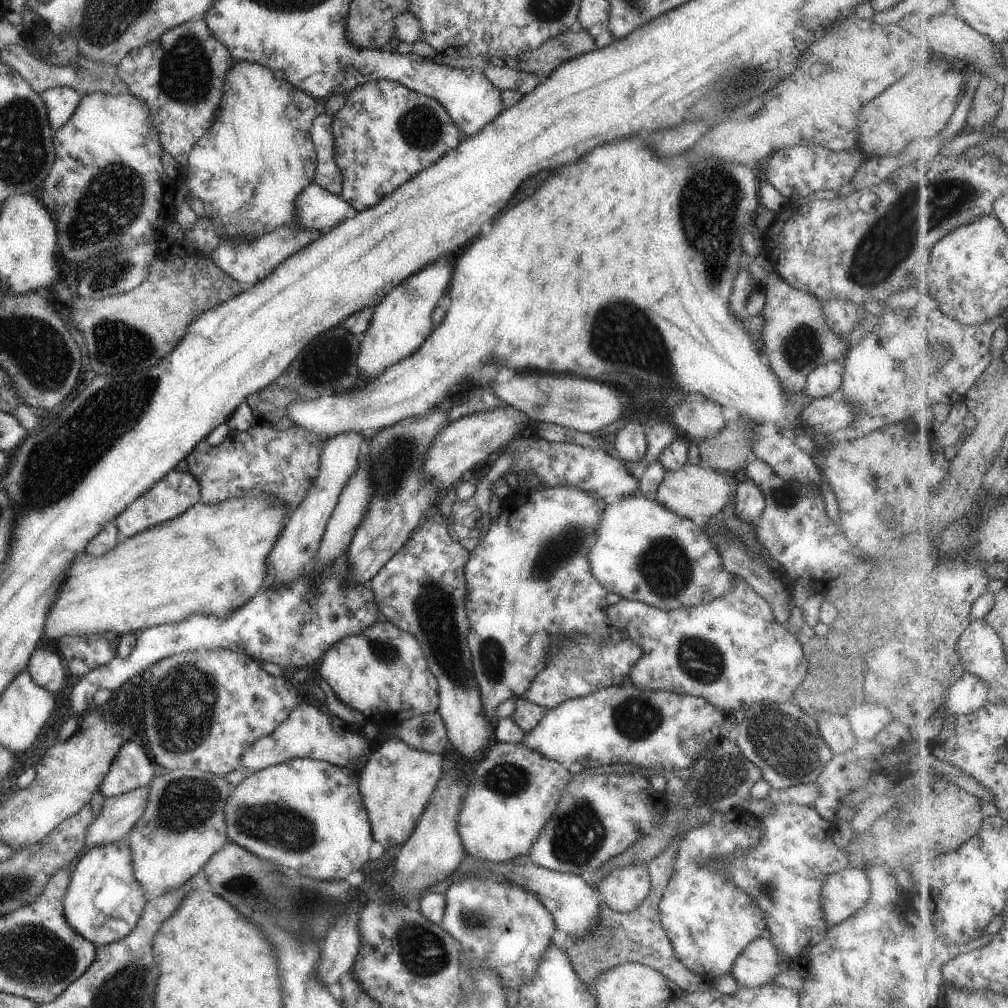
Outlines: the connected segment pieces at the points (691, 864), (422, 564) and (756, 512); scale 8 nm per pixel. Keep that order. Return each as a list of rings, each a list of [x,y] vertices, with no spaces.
[[[736,808],[724,814],[713,814],[705,826],[693,828],[677,842],[671,876],[659,898],[657,915],[673,956],[685,970],[707,984],[728,974],[735,958],[753,940],[767,933],[765,914],[755,900],[747,892],[729,884],[723,876],[717,876],[707,866],[707,860],[715,852],[721,854],[753,846],[757,840],[759,828],[755,817]]]
[[[437,513],[408,535],[403,547],[381,566],[377,574],[369,580],[367,587],[373,594],[374,604],[377,604],[381,617],[417,640],[427,662],[427,669],[438,684],[436,712],[443,722],[448,743],[460,756],[463,756],[463,759],[467,758],[471,766],[475,766],[479,756],[494,739],[493,723],[487,722],[487,718],[483,716],[479,690],[471,672],[470,651],[466,642],[469,626],[465,614],[463,566],[467,558],[469,558],[469,550],[465,550],[463,544],[451,540],[451,536],[447,534],[447,520]]]
[[[741,474],[736,476],[736,481],[735,492],[733,492],[735,517],[743,522],[755,524],[763,510],[763,494],[751,480],[747,480]]]

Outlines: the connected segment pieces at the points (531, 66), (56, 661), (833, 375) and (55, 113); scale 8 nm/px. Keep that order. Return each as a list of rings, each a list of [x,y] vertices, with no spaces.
[[[573,26],[558,36],[548,39],[534,50],[516,57],[517,71],[547,77],[563,62],[592,51],[594,39],[587,30]]]
[[[40,645],[29,656],[24,669],[37,686],[48,692],[57,692],[63,682],[63,666],[60,657],[51,646]]]
[[[841,360],[825,362],[811,370],[802,392],[805,392],[810,400],[829,397],[839,389],[842,373]]]
[[[53,86],[38,94],[43,102],[47,121],[51,131],[63,126],[73,110],[77,108],[79,100],[85,96],[79,90],[69,88],[69,86]]]

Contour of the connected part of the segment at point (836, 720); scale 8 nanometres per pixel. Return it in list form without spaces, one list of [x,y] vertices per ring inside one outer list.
[[[824,714],[823,718],[818,719],[815,715],[812,718],[817,721],[819,735],[832,754],[846,752],[853,742],[857,741],[849,732],[849,726],[843,716]]]

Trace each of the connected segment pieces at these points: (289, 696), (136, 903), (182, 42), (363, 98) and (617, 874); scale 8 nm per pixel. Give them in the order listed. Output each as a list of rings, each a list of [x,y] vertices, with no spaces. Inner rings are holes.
[[[196,649],[164,657],[141,672],[143,720],[152,761],[165,769],[192,769],[222,776],[239,769],[239,756],[257,738],[271,734],[300,704],[302,698],[287,680],[271,676],[245,654],[219,649]]]
[[[125,837],[87,850],[72,864],[71,870],[62,901],[67,926],[96,948],[125,938],[135,928],[147,900],[133,878]]]
[[[199,17],[169,28],[156,40],[131,50],[115,68],[117,78],[127,86],[129,95],[147,106],[149,124],[153,126],[162,150],[171,155],[177,166],[182,168],[195,142],[199,141],[203,132],[211,126],[211,122],[214,122],[215,112],[221,102],[223,82],[231,66],[233,66],[233,60],[228,50],[213,38],[205,20]]]
[[[389,80],[368,81],[345,95],[345,102],[331,117],[333,160],[340,168],[342,186],[339,197],[360,212],[374,206],[381,198],[402,186],[409,178],[426,170],[443,154],[456,148],[462,139],[442,104],[423,94]]]
[[[627,864],[621,868],[611,870],[599,884],[595,884],[597,890],[603,895],[603,903],[611,910],[619,913],[629,913],[635,910],[643,898],[649,894],[649,876],[645,864]]]

